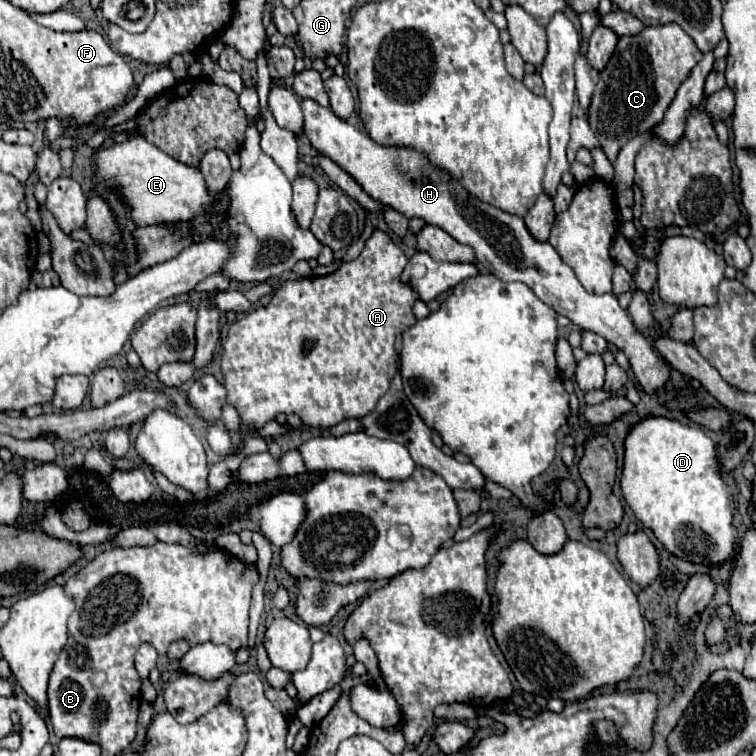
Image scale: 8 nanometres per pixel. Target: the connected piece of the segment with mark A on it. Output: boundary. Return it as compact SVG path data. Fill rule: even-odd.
M375 230L361 254L351 262L343 262L337 272L285 280L273 292L267 306L243 314L229 328L221 356L227 402L233 404L251 426L263 426L263 422L285 412L297 414L305 426L331 428L341 420L363 418L375 410L379 398L389 390L397 374L399 354L395 350L395 338L417 322L413 304L419 300L419 294L401 280L407 262L409 258L389 234Z

